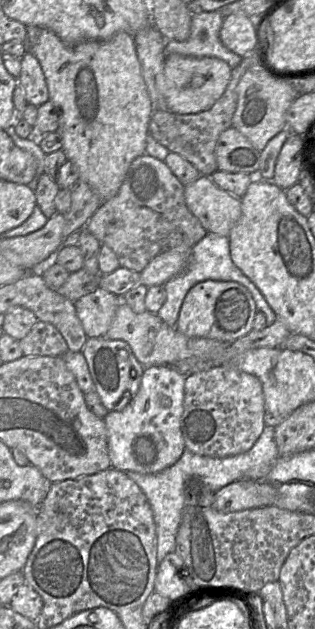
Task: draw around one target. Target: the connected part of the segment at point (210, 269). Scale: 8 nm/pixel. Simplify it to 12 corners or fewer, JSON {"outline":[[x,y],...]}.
{"outline":[[207,233],[186,269],[164,285],[156,313],[175,327],[183,300],[197,283],[237,282],[272,325],[277,317],[231,260],[228,237]]}

